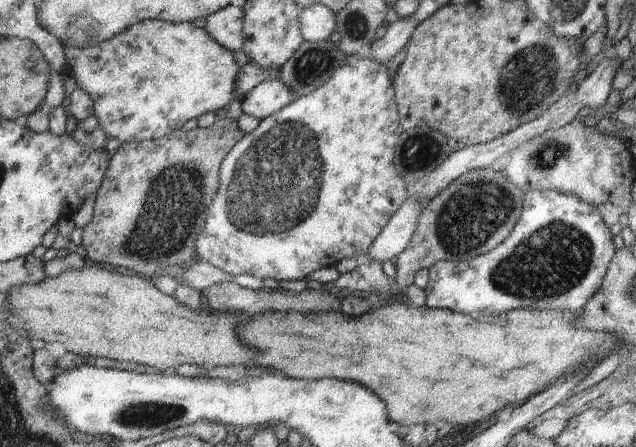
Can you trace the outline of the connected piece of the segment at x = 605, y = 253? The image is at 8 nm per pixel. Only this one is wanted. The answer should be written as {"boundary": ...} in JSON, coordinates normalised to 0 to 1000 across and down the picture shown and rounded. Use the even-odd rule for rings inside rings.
{"boundary":[[[838,425],[827,430],[821,454],[819,481],[805,517],[807,521],[803,521],[788,548],[781,548],[778,557],[774,557],[759,570],[752,570],[750,575],[726,586],[714,586],[709,582],[690,582],[689,586],[684,586],[673,602],[676,626],[673,640],[667,647],[670,660],[668,682],[676,689],[709,694],[741,709],[777,707],[778,702],[789,702],[803,694],[879,694],[910,698],[923,678],[923,671],[943,644],[945,631],[956,604],[956,593],[965,577],[970,559],[964,544],[961,515],[958,515],[956,503],[950,499],[937,461],[914,450],[901,434],[885,432],[876,425]]]}

